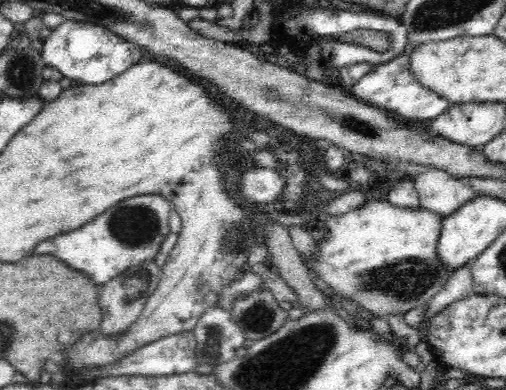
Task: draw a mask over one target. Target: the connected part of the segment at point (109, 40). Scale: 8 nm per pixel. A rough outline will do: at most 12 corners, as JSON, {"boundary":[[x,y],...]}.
{"boundary":[[65,19],[43,42],[45,66],[100,85],[146,51],[102,25]]}

